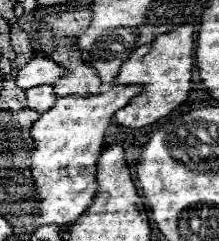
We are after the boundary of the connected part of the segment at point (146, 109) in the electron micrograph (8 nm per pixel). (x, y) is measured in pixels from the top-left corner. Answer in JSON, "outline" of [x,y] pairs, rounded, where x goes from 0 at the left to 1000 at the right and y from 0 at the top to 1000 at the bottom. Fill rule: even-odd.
{"outline":[[[881,104],[799,112],[772,137],[708,154],[680,187],[616,203],[580,253],[553,270],[543,311],[516,344],[534,353],[644,353],[644,394],[626,394],[580,444],[543,452],[516,494],[534,519],[644,535],[726,502],[735,485],[772,477],[808,452],[863,394],[872,369],[872,295],[881,295],[881,203],[872,203],[872,145]]]}

